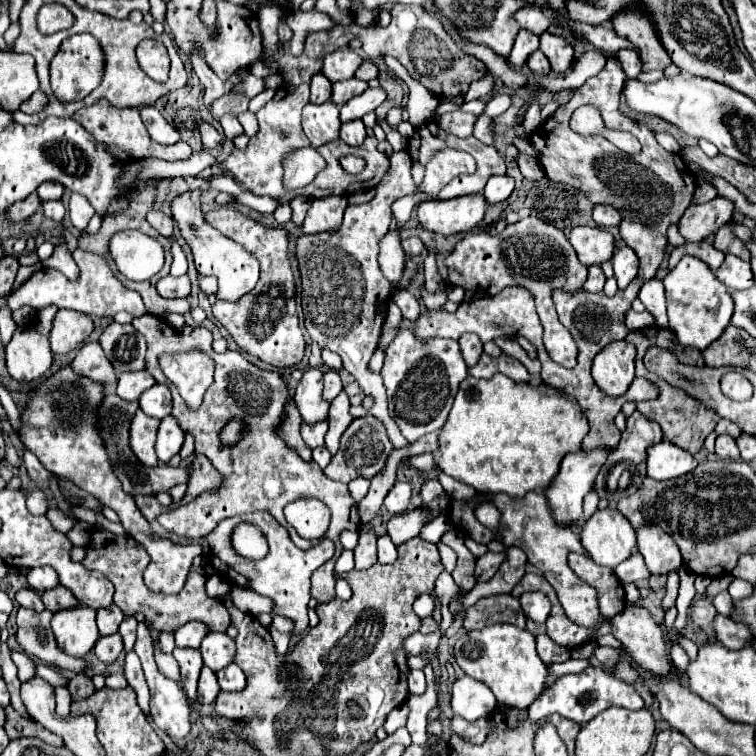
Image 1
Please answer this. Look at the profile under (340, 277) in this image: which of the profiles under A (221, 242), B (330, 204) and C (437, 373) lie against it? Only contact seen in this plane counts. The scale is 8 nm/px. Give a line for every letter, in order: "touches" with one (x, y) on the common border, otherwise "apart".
A: apart
B: touches (329, 230)
C: touches (389, 412)

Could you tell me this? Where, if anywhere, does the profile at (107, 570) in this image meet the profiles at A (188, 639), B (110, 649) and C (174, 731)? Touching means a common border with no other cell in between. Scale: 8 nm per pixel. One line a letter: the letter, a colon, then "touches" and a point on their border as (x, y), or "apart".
A: touches (191, 621)
B: apart
C: touches (143, 619)

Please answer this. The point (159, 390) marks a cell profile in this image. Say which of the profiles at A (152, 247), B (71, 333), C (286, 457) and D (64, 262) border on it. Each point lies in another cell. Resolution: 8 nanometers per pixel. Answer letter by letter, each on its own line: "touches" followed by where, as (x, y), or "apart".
A: apart
B: apart
C: touches (164, 383)
D: apart

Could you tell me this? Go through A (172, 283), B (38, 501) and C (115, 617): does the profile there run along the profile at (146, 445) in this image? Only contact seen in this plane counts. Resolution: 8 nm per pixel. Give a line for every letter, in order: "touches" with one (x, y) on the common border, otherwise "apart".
A: apart
B: apart
C: apart

